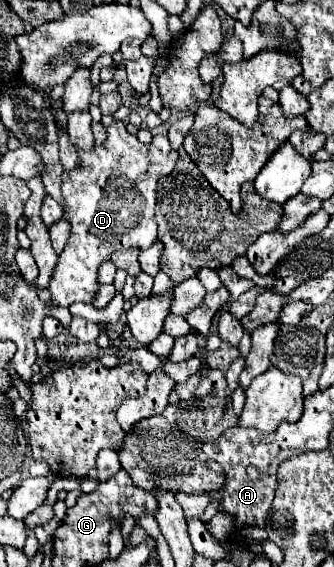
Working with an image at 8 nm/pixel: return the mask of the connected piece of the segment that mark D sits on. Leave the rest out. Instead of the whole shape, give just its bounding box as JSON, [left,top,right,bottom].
[49,121,177,307]

